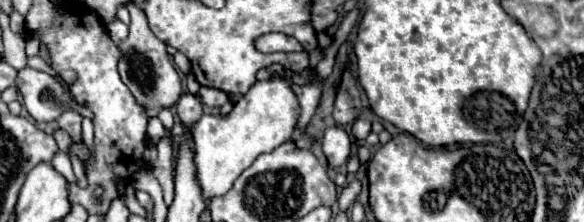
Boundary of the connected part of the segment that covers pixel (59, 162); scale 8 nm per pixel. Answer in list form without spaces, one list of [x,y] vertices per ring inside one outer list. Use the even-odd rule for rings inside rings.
[[[59,150],[52,158],[51,164],[67,179],[67,181],[77,183],[77,178],[74,174],[72,163],[66,153]]]

